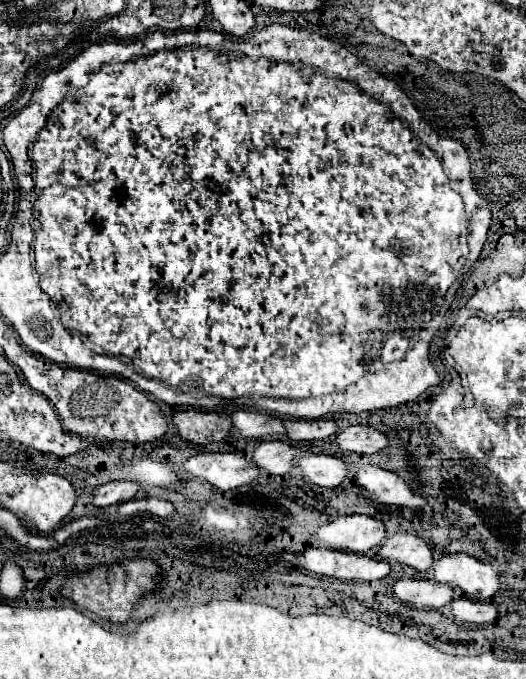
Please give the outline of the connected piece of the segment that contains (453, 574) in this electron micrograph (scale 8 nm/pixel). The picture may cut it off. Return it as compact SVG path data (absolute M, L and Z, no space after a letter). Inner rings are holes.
M469 553L443 555L433 565L431 575L433 575L433 581L451 585L453 589L457 589L461 595L469 599L487 601L501 587L499 569L487 563L481 563Z

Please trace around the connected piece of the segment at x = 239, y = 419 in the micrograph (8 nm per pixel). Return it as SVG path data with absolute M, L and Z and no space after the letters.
M237 411L231 415L235 429L249 439L259 439L267 435L285 435L283 419L263 413L263 411Z

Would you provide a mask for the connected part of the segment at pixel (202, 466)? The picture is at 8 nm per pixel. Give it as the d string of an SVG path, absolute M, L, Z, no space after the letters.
M199 453L183 467L187 473L209 481L221 491L251 485L259 477L259 467L241 453Z

